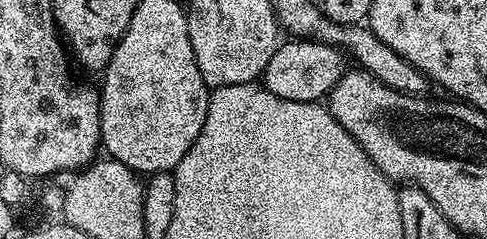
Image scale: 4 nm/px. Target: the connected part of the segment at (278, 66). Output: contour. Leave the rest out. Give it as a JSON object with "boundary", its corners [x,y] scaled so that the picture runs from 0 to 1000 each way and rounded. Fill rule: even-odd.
{"boundary":[[[634,167],[581,172],[559,234],[559,251],[550,251],[542,356],[550,385],[583,418],[651,427],[667,414],[710,305],[715,264],[702,243],[708,243],[704,213],[692,192]]]}

